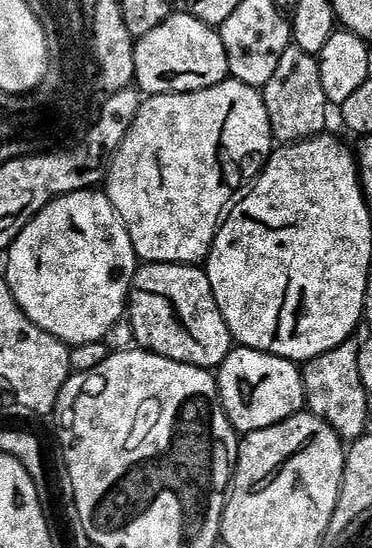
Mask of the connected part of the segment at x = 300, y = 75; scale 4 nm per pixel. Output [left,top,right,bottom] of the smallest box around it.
[262,45,330,144]

